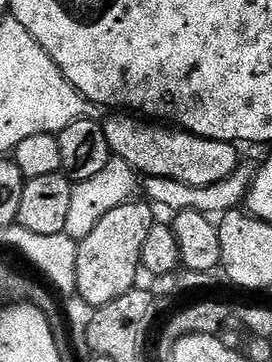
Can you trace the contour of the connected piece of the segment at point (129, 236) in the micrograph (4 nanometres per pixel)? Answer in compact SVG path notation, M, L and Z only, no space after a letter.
M133 201L131 203L123 203L118 205L118 209L106 213L106 217L102 217L102 221L98 221L98 225L94 225L94 229L90 229L90 237L79 240L76 249L76 289L75 294L80 295L80 299L84 303L89 303L89 308L95 309L106 305L110 301L114 301L118 297L122 297L122 293L131 291L137 286L139 275L142 275L140 265L140 257L142 255L142 245L146 242L146 236L150 234L154 222L154 207L151 202Z

